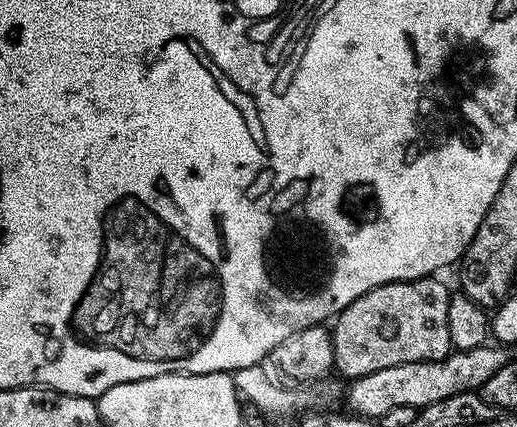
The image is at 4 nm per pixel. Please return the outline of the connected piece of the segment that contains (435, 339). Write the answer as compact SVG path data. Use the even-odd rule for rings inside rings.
M422 276L416 280L402 280L401 282L389 282L377 286L373 290L369 290L365 294L361 294L361 298L357 298L349 306L345 306L345 310L334 317L333 325L330 329L331 341L333 342L333 365L334 371L340 372L346 378L354 378L356 376L364 376L365 374L373 374L373 370L386 370L388 366L401 366L405 362L425 362L426 360L443 360L451 355L453 349L451 347L451 339L449 338L449 302L451 301L452 293L447 292L445 285L435 276Z

